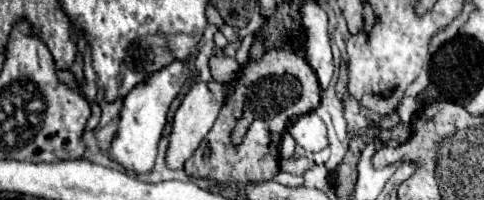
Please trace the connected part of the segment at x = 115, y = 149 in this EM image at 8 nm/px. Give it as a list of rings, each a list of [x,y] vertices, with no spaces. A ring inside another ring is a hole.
[[[173,62],[167,68],[151,74],[147,78],[147,82],[137,86],[137,90],[131,90],[129,96],[125,98],[121,118],[117,124],[117,132],[115,132],[115,138],[109,146],[109,158],[119,162],[127,172],[147,174],[153,170],[161,130],[165,126],[165,114],[167,114],[171,100],[177,96],[179,88],[183,86],[185,70],[187,68],[183,66],[183,62]]]

